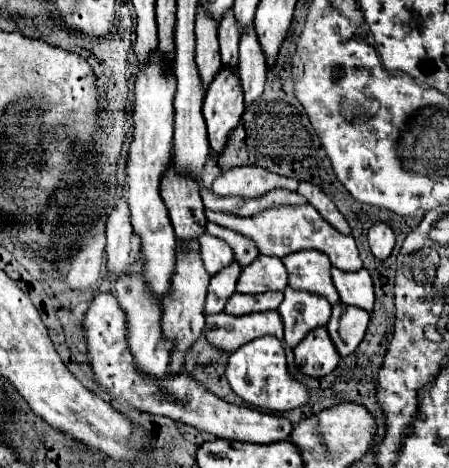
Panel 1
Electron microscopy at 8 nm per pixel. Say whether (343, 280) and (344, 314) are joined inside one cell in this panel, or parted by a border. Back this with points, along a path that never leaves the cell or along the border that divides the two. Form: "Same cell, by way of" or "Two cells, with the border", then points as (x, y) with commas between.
Two cells, with the border (341, 302), (345, 303), (346, 305), (353, 305), (354, 307), (360, 307), (360, 309), (365, 309), (366, 311), (371, 312)

